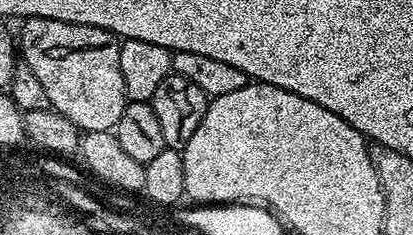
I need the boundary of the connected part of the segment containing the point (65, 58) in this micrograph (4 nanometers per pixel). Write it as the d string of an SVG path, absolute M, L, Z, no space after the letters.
M48 17L27 19L21 24L20 59L36 73L53 110L78 126L79 132L114 131L128 102L120 73L118 36L92 25L56 21Z

